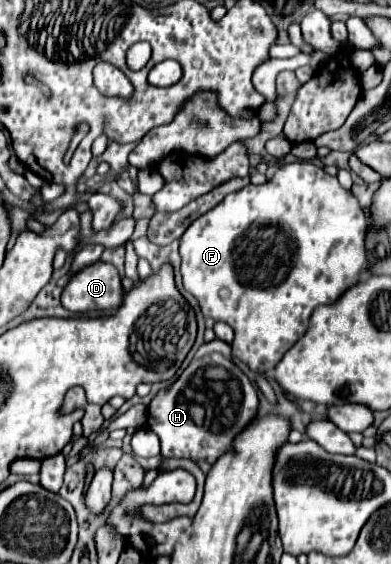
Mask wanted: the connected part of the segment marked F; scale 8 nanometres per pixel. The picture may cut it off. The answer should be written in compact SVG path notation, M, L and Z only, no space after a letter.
M292 162L292 164L284 164L278 168L278 172L264 184L254 186L248 184L238 192L228 194L216 208L212 208L208 214L202 214L200 218L196 218L188 230L184 232L184 236L180 238L180 274L182 274L182 284L184 290L188 290L200 304L200 310L204 316L214 318L216 322L222 320L226 324L232 326L234 330L234 342L232 342L232 356L238 358L240 362L244 362L250 370L258 372L258 374L268 374L274 370L274 366L282 360L282 356L292 348L292 344L296 344L296 340L308 330L308 320L310 314L314 312L316 306L322 304L334 304L338 302L338 298L352 286L356 286L360 282L360 278L368 272L370 264L368 264L368 256L366 256L366 246L364 246L364 238L366 238L366 216L358 204L358 200L346 192L338 178L330 176L324 168L312 164L312 162Z

